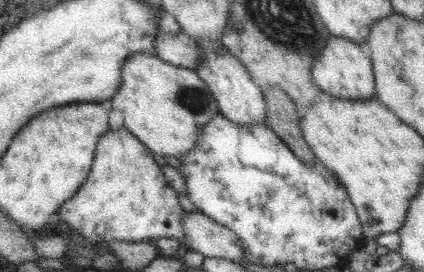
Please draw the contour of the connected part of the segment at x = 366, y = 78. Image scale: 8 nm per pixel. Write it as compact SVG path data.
M331 34L311 63L311 78L320 91L338 99L368 99L375 95L373 67L363 46Z

